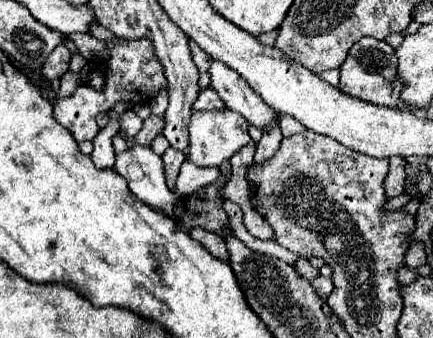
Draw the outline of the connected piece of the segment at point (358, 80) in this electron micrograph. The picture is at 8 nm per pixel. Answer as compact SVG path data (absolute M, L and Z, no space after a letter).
M362 37L360 41L356 41L352 45L352 49L348 51L346 61L340 65L340 91L344 91L346 95L358 97L362 101L374 103L374 105L386 105L386 107L398 107L402 105L398 95L402 87L394 87L394 79L396 79L396 55L394 49L386 43L386 41L378 41L372 37Z

